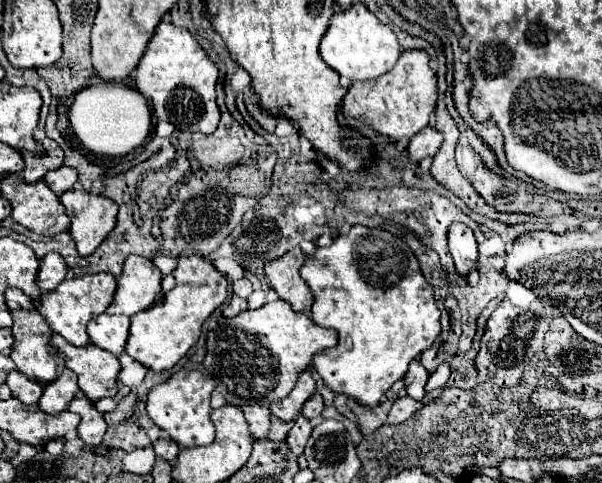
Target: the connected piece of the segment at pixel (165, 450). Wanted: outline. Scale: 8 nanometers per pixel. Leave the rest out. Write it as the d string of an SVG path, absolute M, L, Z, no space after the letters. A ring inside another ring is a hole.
M156 440L152 448L154 448L156 456L160 456L168 462L174 462L176 456L178 456L178 450L180 450L180 446L174 440Z

